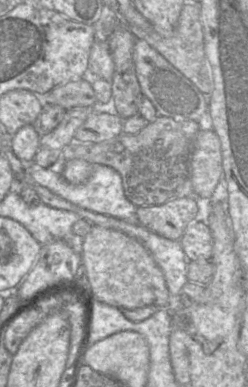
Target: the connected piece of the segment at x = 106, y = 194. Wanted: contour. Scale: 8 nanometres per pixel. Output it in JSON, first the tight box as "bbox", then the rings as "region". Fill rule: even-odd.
{"bbox":[25,163,138,225],"region":[[[35,163],[25,165],[25,175],[34,182],[48,188],[63,199],[95,213],[108,215],[132,225],[138,225],[137,208],[125,196],[120,174],[113,168],[93,164],[93,171],[88,180],[81,184],[72,184],[64,179],[59,167],[41,167]]]}

